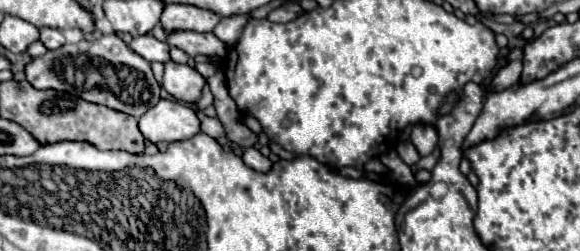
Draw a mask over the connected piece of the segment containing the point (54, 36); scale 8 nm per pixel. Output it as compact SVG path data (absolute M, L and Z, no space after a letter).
M41 27L41 29L39 29L39 33L41 33L39 41L41 41L47 49L55 49L55 47L61 47L61 45L65 43L65 37L63 37L63 33L61 33L59 29Z

